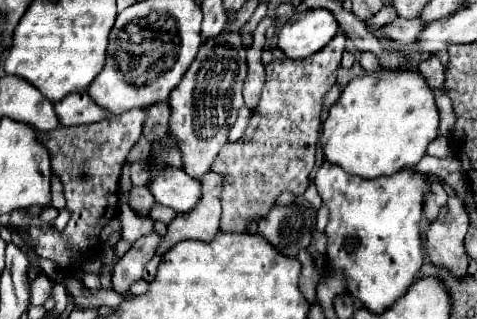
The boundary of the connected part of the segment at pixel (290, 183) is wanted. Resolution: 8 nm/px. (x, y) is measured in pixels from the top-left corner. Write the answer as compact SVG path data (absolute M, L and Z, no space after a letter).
M341 31L337 37L323 47L323 51L317 51L315 55L307 59L273 59L265 71L267 71L267 83L261 93L261 101L257 109L251 115L249 127L245 129L245 135L235 141L227 143L219 157L213 163L213 171L223 173L227 177L223 195L221 195L221 205L223 205L223 215L221 215L221 231L247 231L247 225L255 219L261 219L269 213L271 203L285 191L293 193L295 197L301 197L309 185L309 175L315 167L315 145L319 139L319 117L321 117L321 101L325 93L335 85L337 79L337 69L341 65L341 57L345 51L349 37Z

